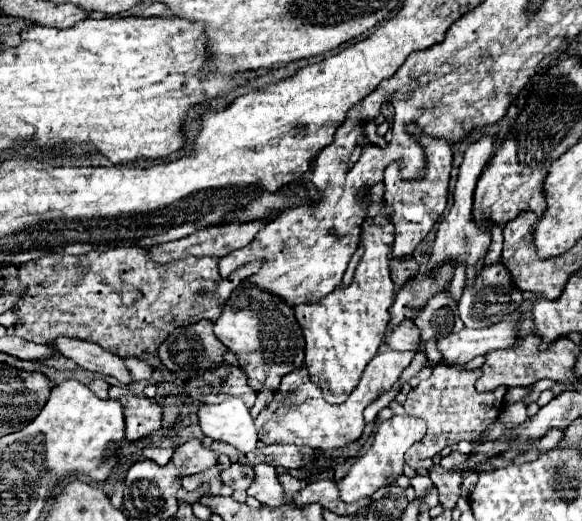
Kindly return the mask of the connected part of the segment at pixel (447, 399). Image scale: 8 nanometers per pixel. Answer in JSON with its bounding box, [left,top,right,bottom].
[403,363,507,469]

